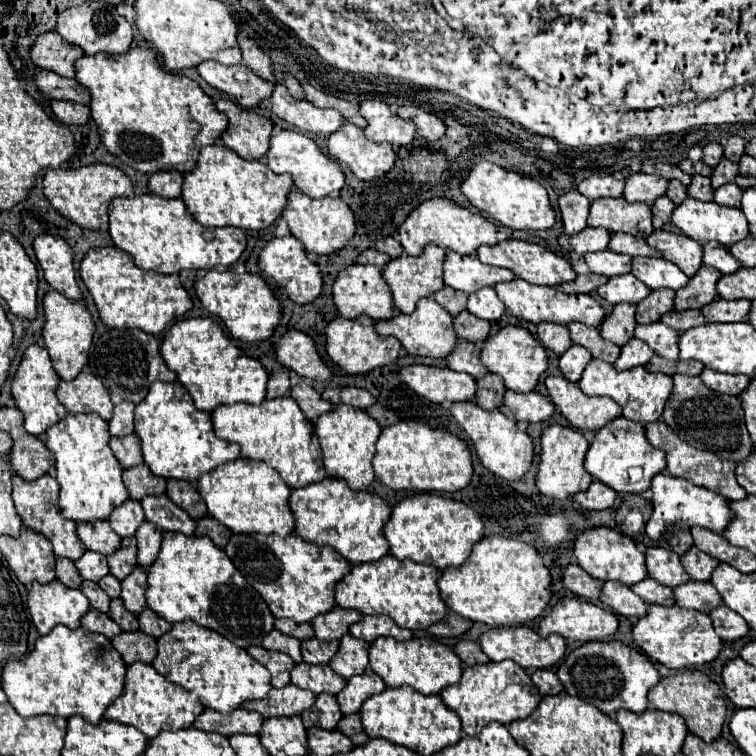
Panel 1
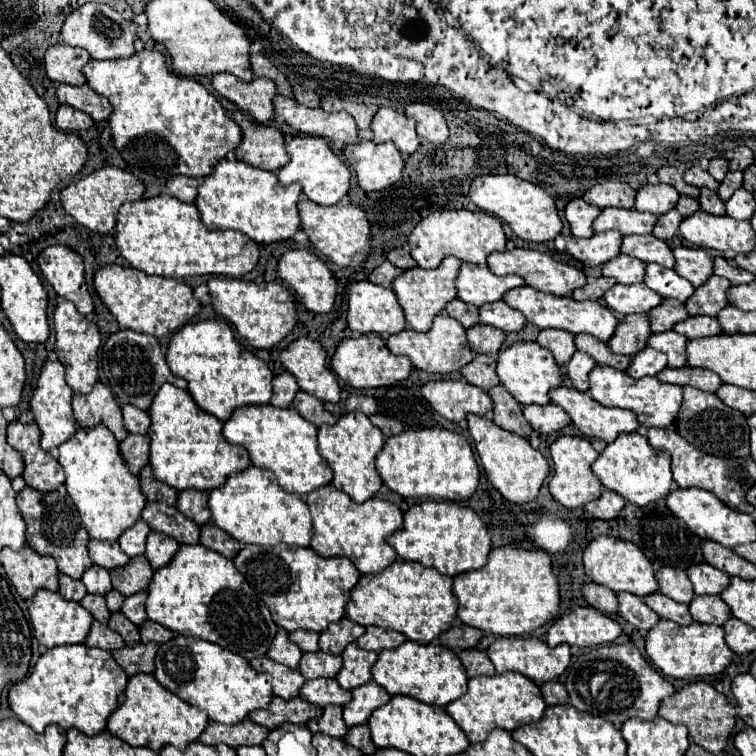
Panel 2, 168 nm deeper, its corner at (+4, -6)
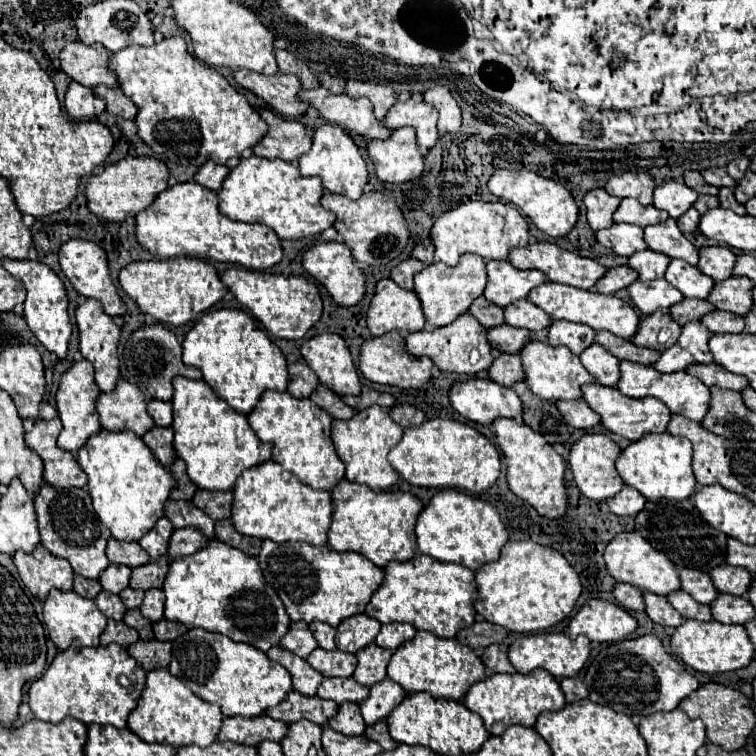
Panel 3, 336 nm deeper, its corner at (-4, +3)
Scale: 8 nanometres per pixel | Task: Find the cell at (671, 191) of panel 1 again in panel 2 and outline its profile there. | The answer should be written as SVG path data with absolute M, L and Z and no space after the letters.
M681 195L681 199L677 201L677 207L675 207L675 209L677 209L683 217L689 217L689 215L693 215L693 213L699 211L699 201L693 199L693 197Z

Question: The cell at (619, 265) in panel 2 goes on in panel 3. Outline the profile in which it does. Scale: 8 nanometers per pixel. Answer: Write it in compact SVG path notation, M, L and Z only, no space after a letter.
M643 250L627 258L627 266L639 274L639 280L655 280L663 278L665 268L669 264L669 256L657 254L653 250Z

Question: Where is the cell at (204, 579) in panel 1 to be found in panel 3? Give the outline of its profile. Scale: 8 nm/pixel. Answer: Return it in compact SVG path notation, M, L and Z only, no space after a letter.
M209 540L205 548L191 556L175 558L165 576L165 618L177 620L189 628L219 632L235 642L247 642L261 652L277 646L289 630L289 616L283 602L263 580L261 568L253 556L233 546Z

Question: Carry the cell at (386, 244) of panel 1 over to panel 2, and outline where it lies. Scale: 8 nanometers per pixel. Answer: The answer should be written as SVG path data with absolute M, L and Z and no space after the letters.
M393 249L393 251L389 251L389 253L387 253L387 259L389 259L395 267L399 267L399 269L417 267L415 259L413 259L407 251L403 251L403 249Z

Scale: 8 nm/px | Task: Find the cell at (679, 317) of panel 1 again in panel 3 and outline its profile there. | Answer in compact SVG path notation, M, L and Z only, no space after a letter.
M713 310L709 314L705 314L705 318L701 318L701 322L713 332L713 334L739 334L745 328L743 316L731 314L731 312L721 312L721 310Z

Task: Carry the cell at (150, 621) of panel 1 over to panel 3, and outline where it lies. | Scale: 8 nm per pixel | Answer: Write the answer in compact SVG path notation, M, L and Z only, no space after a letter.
M163 618L159 622L153 622L153 632L155 632L157 640L175 640L183 632L187 632L187 626L181 622L173 622L173 620Z

